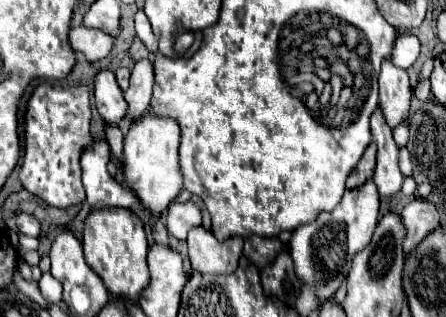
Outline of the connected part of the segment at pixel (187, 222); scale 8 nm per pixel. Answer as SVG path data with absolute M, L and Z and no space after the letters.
M172 202L168 208L168 232L176 236L178 240L186 240L186 234L192 226L202 224L202 214L200 208L194 202L186 204L176 204Z

